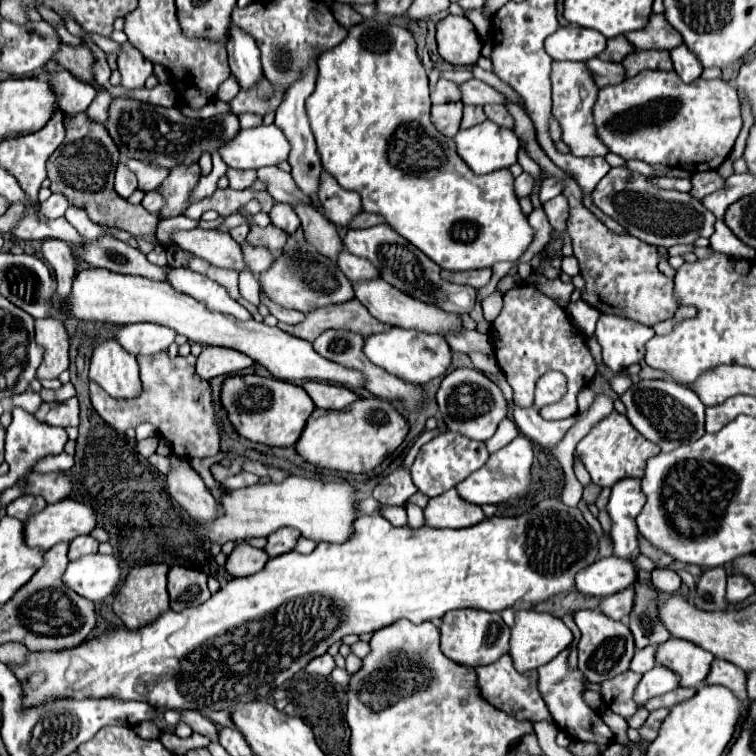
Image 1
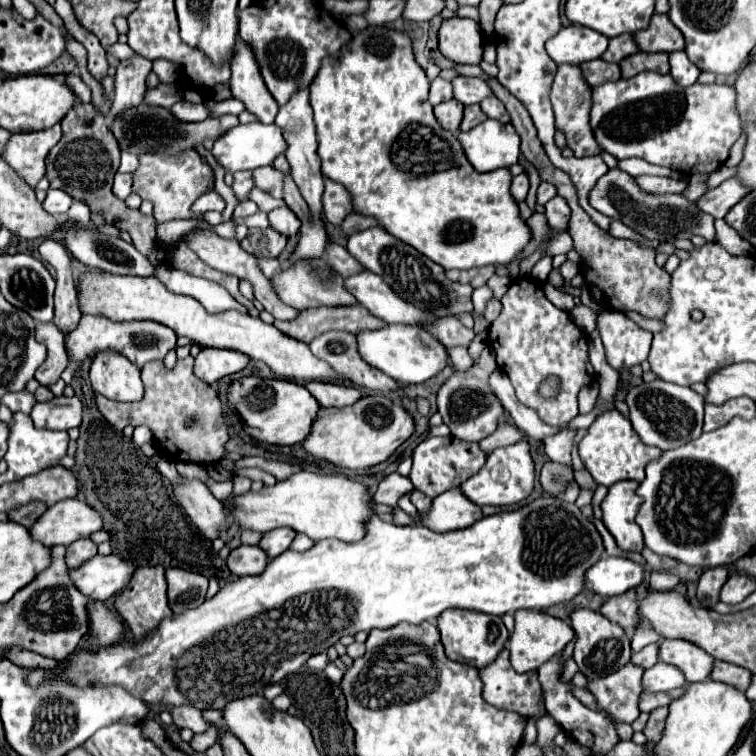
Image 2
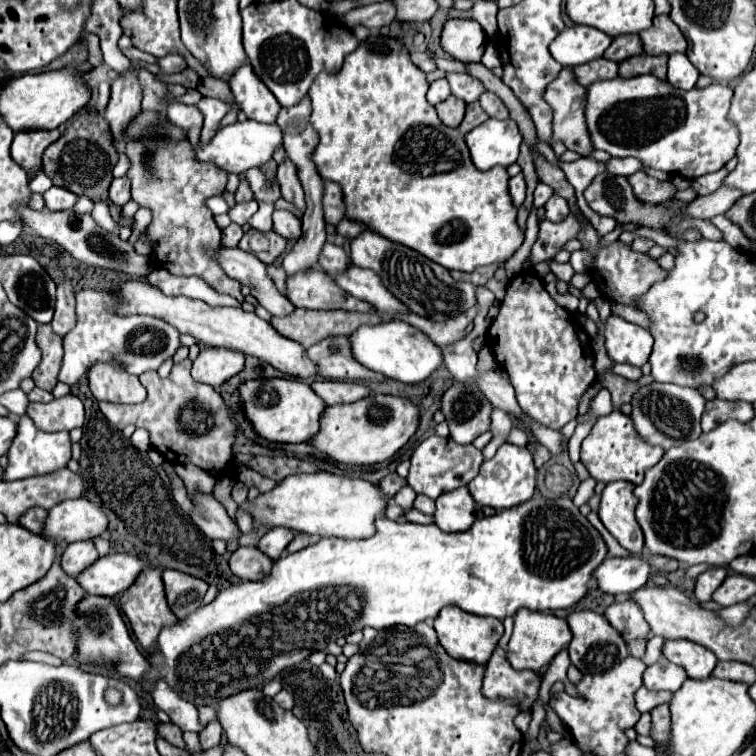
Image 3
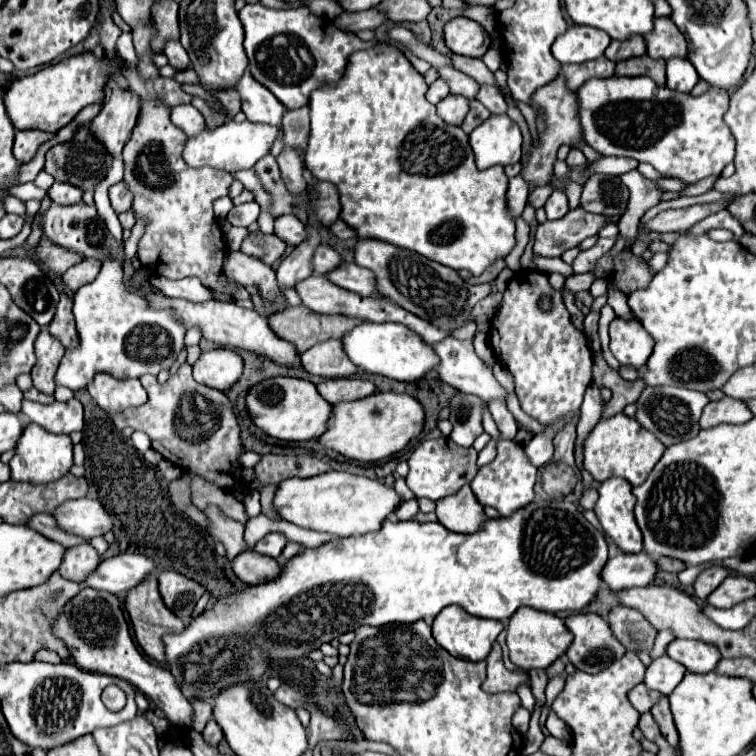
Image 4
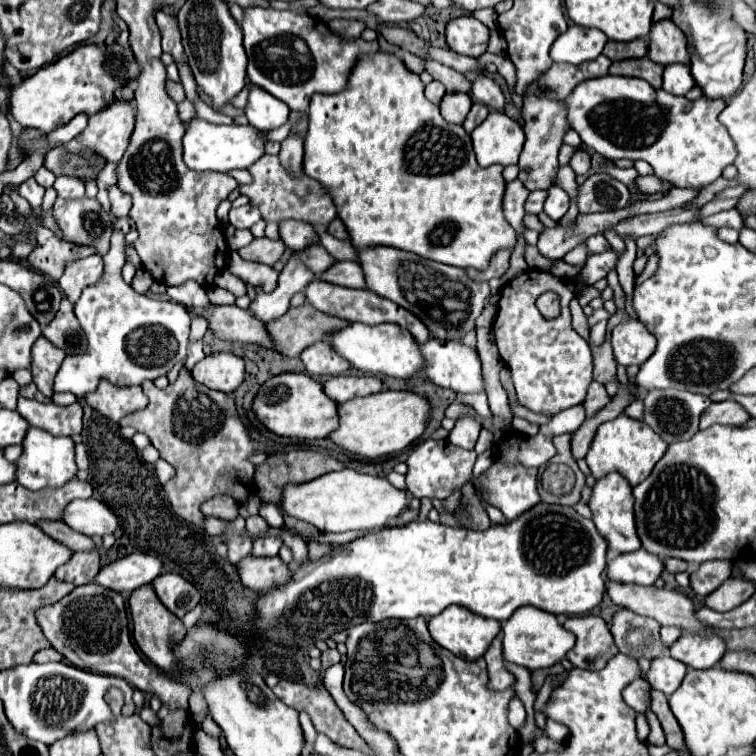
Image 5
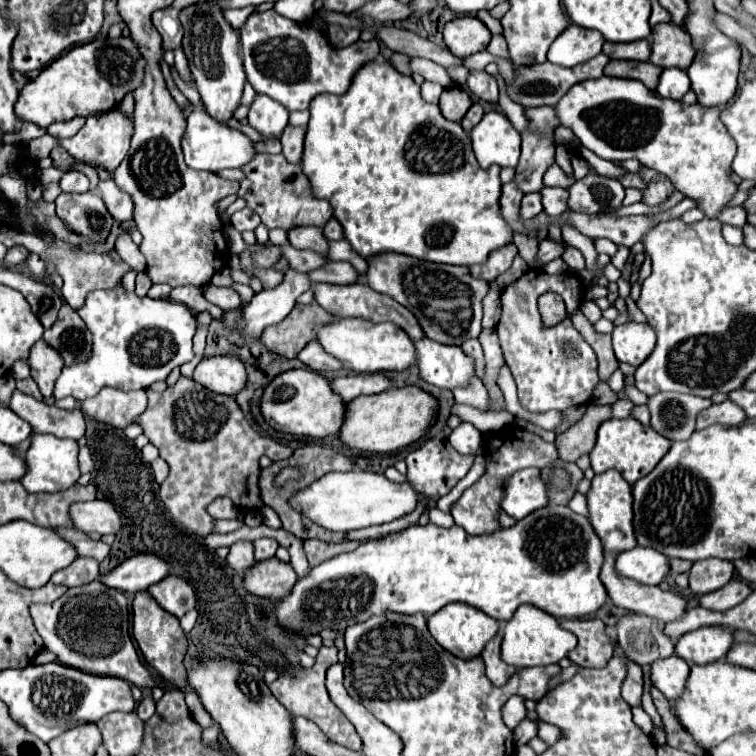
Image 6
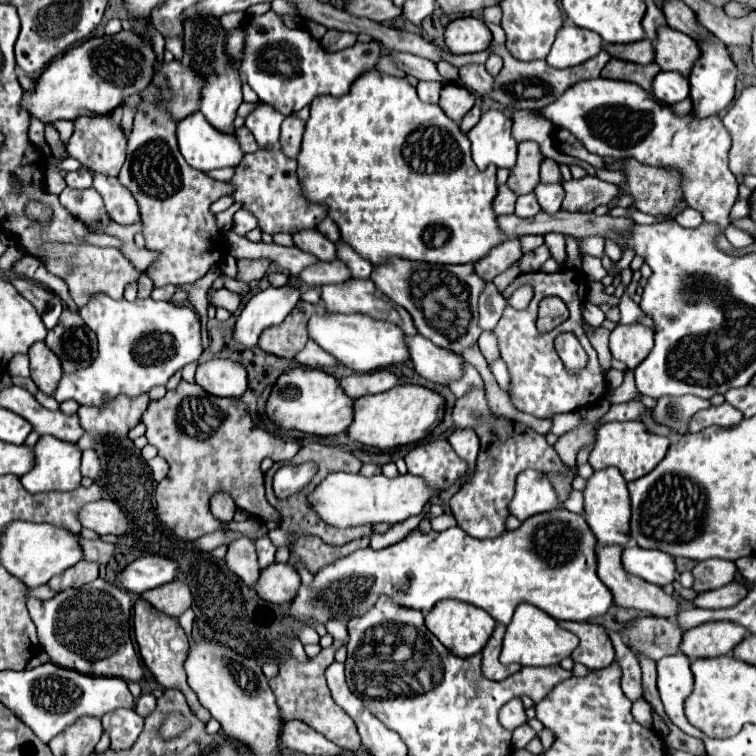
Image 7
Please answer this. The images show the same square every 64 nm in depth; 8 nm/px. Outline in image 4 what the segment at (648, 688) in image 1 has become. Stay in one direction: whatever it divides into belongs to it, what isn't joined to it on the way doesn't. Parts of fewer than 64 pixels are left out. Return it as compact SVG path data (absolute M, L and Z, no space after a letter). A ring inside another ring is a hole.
M664 654L664 656L656 658L656 660L652 660L652 664L646 668L644 684L650 690L658 690L658 692L668 696L682 682L684 674L686 674L686 668Z

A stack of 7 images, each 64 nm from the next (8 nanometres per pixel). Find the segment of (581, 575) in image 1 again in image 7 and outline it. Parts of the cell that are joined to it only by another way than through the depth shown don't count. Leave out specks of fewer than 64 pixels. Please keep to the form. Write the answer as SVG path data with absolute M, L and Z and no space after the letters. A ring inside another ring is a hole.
M640 546L624 548L622 552L622 566L628 570L628 574L638 576L650 584L670 584L676 578L676 564L674 558L666 552L658 550L646 550Z

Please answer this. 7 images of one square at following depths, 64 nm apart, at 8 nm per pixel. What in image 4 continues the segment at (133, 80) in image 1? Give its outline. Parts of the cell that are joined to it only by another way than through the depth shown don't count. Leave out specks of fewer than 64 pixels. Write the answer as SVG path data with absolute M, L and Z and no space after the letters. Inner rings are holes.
M114 88L108 100L104 102L100 114L92 120L90 130L104 144L104 148L118 158L122 148L132 134L140 114L140 96L130 90Z

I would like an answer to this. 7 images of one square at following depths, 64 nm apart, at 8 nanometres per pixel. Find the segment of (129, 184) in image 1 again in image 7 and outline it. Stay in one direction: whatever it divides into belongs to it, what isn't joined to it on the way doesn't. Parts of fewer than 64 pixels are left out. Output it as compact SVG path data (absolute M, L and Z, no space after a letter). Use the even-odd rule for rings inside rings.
M96 174L94 176L94 188L104 198L106 210L114 222L118 222L118 224L138 222L138 218L140 218L138 204L134 200L134 196L116 178Z

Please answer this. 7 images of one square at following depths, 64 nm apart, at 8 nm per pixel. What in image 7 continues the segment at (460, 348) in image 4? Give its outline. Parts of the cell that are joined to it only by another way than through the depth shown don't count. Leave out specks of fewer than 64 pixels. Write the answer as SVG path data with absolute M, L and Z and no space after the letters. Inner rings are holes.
M420 334L414 338L406 338L406 342L410 346L410 358L414 362L414 368L422 378L442 386L448 386L450 382L462 378L464 358L460 354L438 348Z

